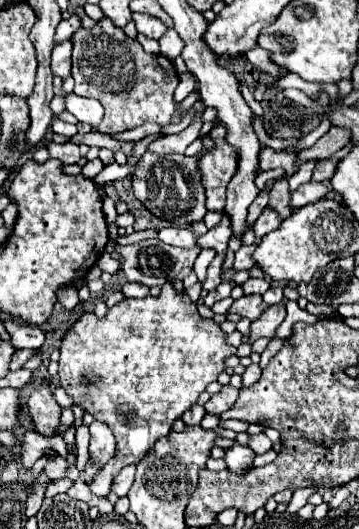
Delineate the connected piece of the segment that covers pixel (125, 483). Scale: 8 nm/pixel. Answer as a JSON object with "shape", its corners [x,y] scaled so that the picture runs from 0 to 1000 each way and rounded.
{"shape":[[[362,877],[362,881],[340,885],[340,892],[318,904],[312,926],[323,930],[323,938],[351,938],[357,934],[357,926],[362,926],[362,919],[373,911],[373,892],[379,892],[379,881]]]}

